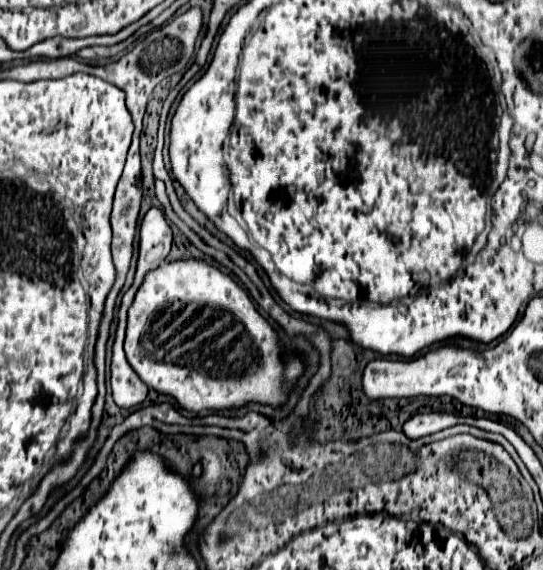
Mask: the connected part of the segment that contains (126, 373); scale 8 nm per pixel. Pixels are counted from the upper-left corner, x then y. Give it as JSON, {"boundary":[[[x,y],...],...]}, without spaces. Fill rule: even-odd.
{"boundary":[[[115,357],[111,359],[111,391],[113,399],[119,407],[131,409],[147,397],[147,385],[137,377],[137,373],[131,369],[127,359]]]}

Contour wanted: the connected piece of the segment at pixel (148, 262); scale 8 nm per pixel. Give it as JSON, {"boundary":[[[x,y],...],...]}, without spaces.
{"boundary":[[[151,207],[145,213],[141,227],[139,227],[139,259],[137,259],[135,279],[133,279],[133,285],[129,287],[129,291],[123,295],[119,311],[127,311],[145,273],[163,263],[163,259],[167,257],[167,253],[171,249],[171,241],[173,241],[173,233],[169,229],[165,215],[159,209]]]}

